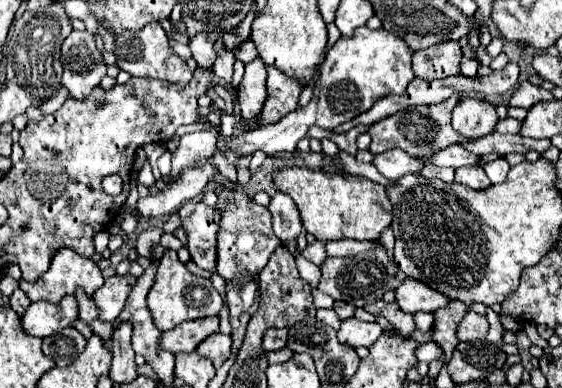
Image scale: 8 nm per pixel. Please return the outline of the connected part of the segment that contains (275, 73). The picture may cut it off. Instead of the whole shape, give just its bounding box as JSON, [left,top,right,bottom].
[259,66,305,124]

